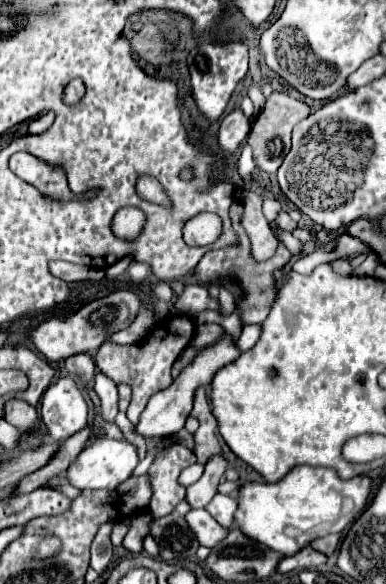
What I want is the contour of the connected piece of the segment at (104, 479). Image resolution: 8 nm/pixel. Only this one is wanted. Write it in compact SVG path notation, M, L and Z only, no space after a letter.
M94 440L68 466L66 478L68 478L70 486L80 488L80 490L102 490L102 488L114 490L126 478L130 478L136 464L138 464L138 454L136 454L136 448L130 442L126 442L126 440L124 442L122 440L120 442L118 440Z

